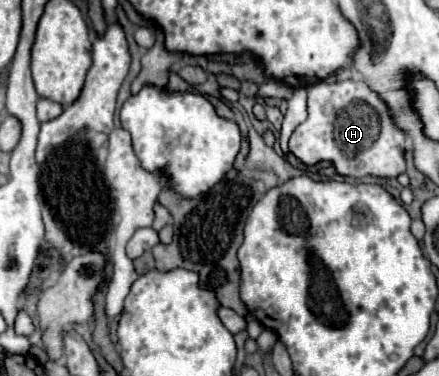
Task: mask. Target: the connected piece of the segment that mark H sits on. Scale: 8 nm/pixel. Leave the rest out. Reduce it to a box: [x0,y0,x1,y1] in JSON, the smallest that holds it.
[290,80,412,178]

